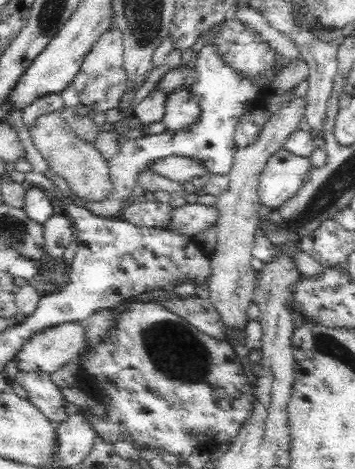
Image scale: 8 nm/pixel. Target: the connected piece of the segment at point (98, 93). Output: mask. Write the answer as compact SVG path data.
M116 27L93 45L71 84L74 85L81 103L96 113L117 107L122 89L126 87L124 81L126 74L123 68L123 37Z

